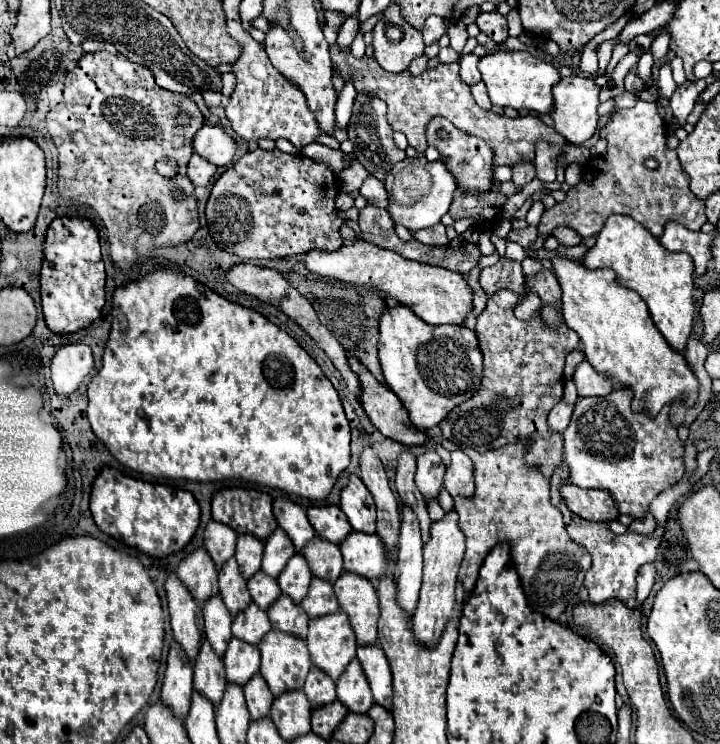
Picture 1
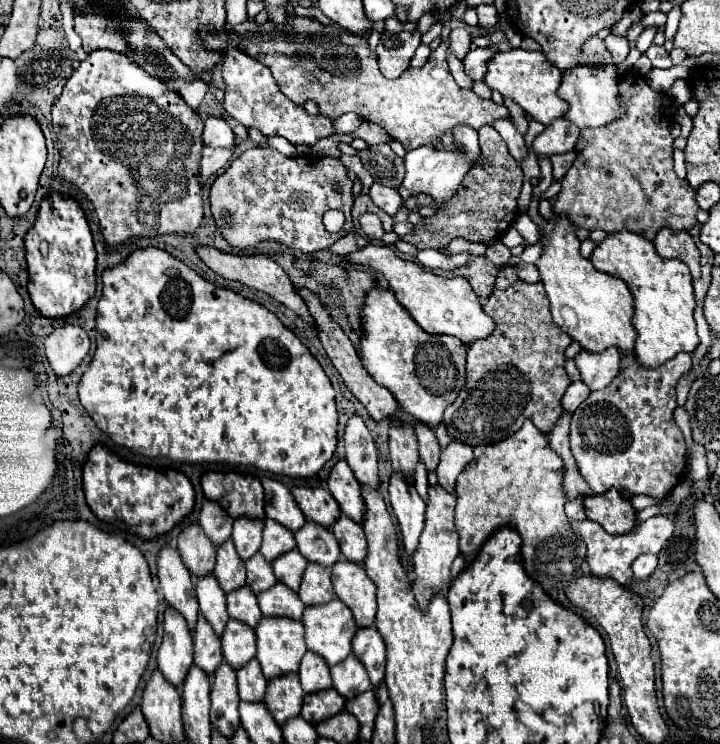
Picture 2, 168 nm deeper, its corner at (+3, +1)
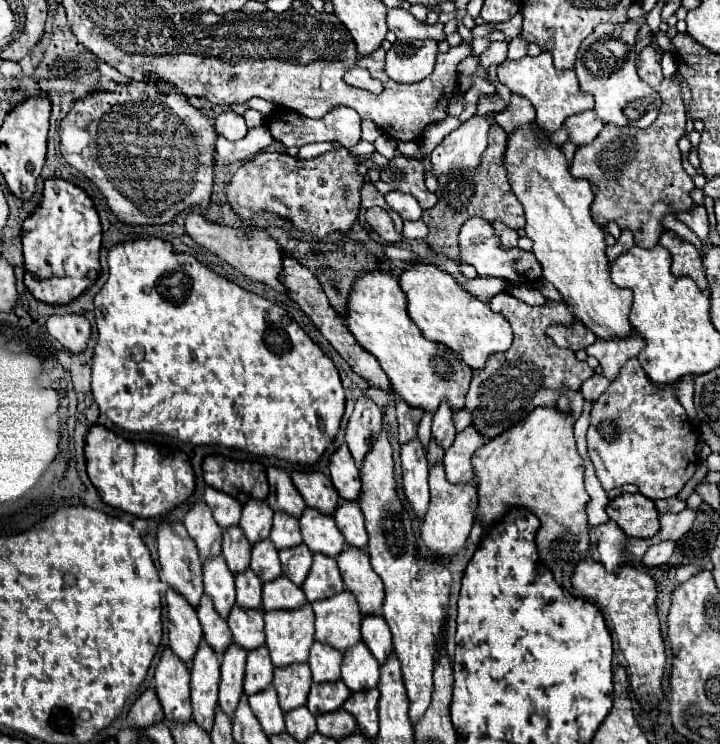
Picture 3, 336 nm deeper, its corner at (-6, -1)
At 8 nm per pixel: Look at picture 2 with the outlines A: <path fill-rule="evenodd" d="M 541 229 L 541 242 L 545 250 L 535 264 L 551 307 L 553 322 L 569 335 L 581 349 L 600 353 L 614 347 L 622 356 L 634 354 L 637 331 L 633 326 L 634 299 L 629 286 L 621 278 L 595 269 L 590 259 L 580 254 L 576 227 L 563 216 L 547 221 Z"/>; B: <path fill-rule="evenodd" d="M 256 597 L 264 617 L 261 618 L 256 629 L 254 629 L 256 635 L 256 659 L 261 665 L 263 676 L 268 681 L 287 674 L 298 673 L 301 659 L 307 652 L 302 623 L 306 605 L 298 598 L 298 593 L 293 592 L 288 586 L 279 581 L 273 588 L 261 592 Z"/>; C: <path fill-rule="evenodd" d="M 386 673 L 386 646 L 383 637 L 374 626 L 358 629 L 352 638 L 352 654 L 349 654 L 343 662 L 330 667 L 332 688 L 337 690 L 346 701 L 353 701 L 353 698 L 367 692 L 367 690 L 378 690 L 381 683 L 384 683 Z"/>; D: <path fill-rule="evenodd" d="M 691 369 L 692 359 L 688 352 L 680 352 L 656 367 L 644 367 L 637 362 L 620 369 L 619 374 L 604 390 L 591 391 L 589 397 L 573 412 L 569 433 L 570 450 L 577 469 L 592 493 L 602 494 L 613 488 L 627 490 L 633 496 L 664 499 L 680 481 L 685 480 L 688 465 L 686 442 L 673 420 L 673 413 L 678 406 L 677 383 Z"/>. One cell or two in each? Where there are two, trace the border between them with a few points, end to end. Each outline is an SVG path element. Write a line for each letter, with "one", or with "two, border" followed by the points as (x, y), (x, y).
A: one
B: two, border (264, 617), (285, 617), (301, 621)
C: two, border (352, 654), (366, 670), (372, 688)
D: one

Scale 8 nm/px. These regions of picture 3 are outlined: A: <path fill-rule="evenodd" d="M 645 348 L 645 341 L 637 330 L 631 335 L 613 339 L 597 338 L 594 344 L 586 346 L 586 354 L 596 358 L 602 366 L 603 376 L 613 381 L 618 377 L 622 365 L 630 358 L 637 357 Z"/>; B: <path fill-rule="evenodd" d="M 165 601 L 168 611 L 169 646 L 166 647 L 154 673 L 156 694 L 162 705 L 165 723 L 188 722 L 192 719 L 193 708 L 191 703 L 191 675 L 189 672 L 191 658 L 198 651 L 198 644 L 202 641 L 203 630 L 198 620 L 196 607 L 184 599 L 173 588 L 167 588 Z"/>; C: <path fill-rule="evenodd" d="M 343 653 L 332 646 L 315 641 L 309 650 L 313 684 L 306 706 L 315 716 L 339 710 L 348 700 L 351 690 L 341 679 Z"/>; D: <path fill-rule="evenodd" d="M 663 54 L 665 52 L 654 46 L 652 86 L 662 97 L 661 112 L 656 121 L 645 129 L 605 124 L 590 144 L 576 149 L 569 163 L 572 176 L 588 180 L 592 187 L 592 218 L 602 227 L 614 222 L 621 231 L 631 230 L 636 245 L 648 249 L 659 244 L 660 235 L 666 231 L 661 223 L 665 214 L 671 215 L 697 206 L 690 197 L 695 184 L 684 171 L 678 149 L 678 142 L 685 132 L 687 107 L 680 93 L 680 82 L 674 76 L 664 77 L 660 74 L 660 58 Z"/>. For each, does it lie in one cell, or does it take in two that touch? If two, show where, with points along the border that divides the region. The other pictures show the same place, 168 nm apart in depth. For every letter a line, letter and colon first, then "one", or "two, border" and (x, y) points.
A: one
B: two, border (167, 646), (184, 662), (189, 664)
C: two, border (340, 679), (326, 681), (313, 683)
D: one

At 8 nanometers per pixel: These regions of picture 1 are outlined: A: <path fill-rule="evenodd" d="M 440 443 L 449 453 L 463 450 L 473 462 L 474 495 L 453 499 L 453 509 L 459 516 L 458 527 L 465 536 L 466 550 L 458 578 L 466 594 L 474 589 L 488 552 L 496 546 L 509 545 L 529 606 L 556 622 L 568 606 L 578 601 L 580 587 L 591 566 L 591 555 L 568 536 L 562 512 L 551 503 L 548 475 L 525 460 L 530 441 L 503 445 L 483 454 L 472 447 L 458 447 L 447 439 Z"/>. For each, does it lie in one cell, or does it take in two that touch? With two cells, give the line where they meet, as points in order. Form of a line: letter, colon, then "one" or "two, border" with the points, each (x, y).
A: one

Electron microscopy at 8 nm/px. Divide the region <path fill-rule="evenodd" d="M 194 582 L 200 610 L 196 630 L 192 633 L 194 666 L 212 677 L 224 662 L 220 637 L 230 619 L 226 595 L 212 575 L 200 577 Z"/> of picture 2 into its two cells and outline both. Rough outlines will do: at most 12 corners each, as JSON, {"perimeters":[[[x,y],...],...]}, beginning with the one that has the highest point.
{"perimeters":[[[212,575],[194,582],[200,615],[221,637],[230,619]],[[199,615],[192,633],[194,666],[214,676],[222,658],[220,637]]]}

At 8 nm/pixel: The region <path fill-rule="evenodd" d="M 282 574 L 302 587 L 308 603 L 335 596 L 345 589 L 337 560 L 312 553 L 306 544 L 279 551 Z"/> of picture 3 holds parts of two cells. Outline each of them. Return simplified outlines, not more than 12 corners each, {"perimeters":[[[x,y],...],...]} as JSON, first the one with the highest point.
{"perimeters":[[[306,544],[279,551],[282,574],[301,587],[312,567]],[[313,553],[301,584],[308,603],[345,589],[337,560]]]}

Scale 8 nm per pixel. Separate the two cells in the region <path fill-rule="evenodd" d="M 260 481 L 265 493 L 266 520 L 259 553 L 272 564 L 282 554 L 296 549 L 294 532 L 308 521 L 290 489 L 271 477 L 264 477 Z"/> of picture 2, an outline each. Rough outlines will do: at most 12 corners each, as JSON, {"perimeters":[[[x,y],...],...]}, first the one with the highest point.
{"perimeters":[[[271,477],[260,481],[266,518],[291,532],[308,521],[290,489]],[[266,518],[259,550],[272,564],[296,549],[294,532]]]}

